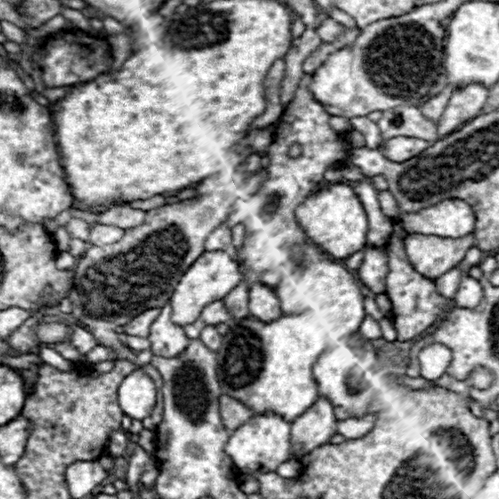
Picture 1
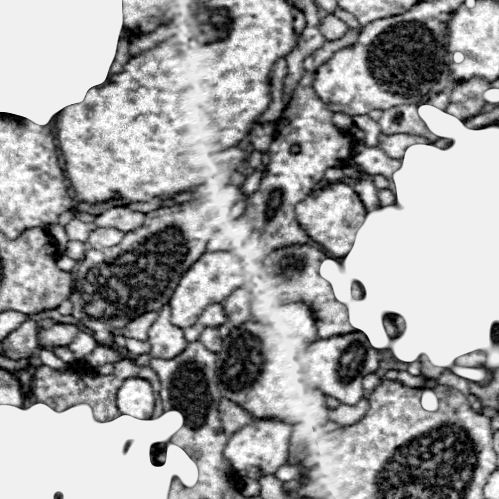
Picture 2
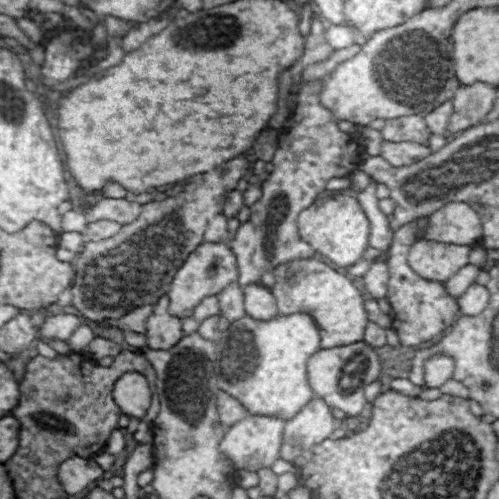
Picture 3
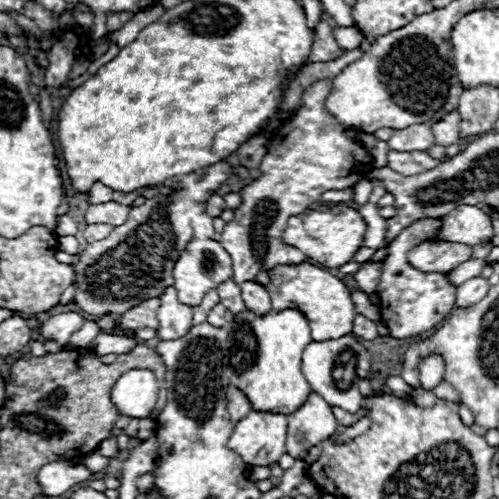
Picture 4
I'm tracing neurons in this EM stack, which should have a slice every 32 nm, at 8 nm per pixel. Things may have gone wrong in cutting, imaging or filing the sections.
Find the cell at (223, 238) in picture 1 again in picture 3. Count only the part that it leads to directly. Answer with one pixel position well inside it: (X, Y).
(217, 232)

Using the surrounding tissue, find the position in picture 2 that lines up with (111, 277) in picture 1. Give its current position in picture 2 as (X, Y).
(110, 279)

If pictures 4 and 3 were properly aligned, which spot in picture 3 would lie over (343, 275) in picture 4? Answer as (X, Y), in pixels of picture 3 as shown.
(353, 279)

